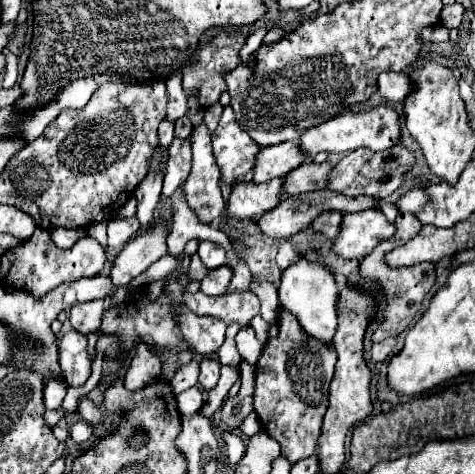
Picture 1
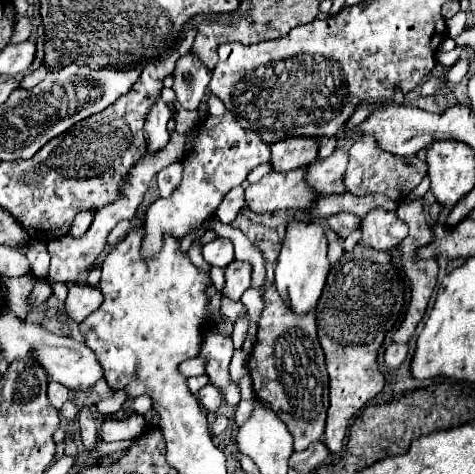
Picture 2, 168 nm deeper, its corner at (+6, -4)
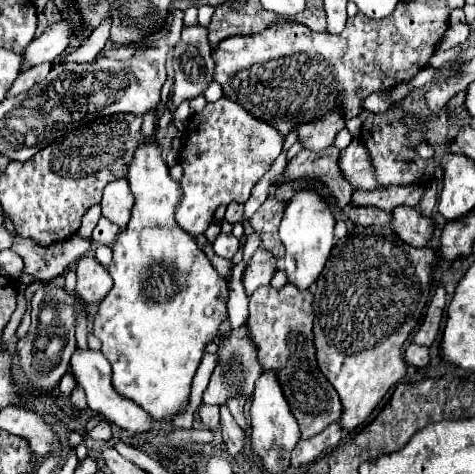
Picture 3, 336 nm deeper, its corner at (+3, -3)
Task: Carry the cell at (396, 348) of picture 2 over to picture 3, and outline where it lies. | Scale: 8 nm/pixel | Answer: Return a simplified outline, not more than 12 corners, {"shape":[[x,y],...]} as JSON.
{"shape":[[410,344],[404,354],[406,362],[424,368],[430,364],[426,346]]}

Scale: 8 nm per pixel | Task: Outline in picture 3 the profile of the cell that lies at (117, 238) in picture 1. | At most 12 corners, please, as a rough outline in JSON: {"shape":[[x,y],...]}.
{"shape":[[102,216],[92,232],[96,244],[116,240],[120,228]]}

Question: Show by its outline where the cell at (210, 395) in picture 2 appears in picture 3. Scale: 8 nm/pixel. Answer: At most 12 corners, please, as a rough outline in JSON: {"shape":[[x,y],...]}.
{"shape":[[220,406],[222,436],[232,458],[244,450],[246,434]]}

